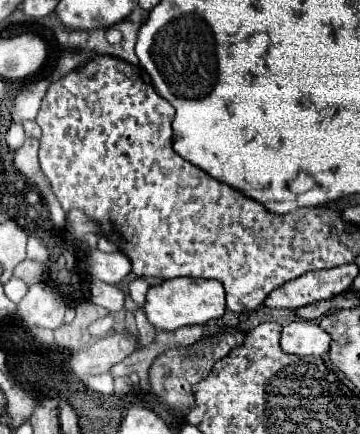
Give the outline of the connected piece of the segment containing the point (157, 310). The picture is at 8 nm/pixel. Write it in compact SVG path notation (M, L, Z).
M171 278L157 286L151 286L145 300L147 320L159 330L179 330L183 326L207 324L225 314L225 290L221 282L203 280L203 278Z

